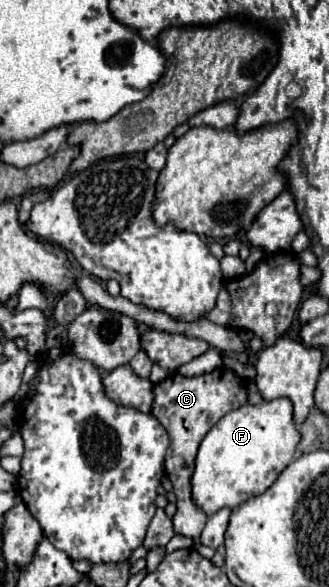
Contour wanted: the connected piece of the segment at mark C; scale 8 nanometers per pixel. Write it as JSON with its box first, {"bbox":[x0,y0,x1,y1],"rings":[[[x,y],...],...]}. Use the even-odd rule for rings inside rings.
{"bbox":[152,366,248,538],"rings":[[[222,366],[216,368],[210,374],[202,374],[196,378],[184,378],[178,374],[168,376],[164,382],[154,386],[154,406],[152,416],[160,420],[160,424],[168,430],[172,444],[166,454],[166,476],[170,478],[176,494],[176,506],[178,512],[172,518],[176,534],[198,538],[200,530],[204,528],[204,522],[208,520],[208,514],[194,504],[192,498],[192,472],[194,472],[194,458],[198,452],[200,442],[208,434],[208,430],[230,410],[240,408],[248,402],[248,390],[246,380],[236,376],[230,368]]]}

